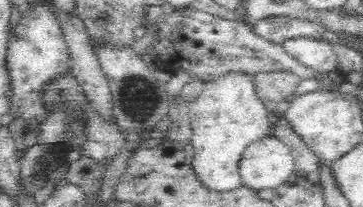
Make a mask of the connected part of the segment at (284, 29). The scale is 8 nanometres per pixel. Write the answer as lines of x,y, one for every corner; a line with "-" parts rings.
283,17
261,19
252,27
259,36
279,45
298,36
311,36
322,40
321,34
325,32
321,26
316,26
311,22
298,22
297,20
293,22

